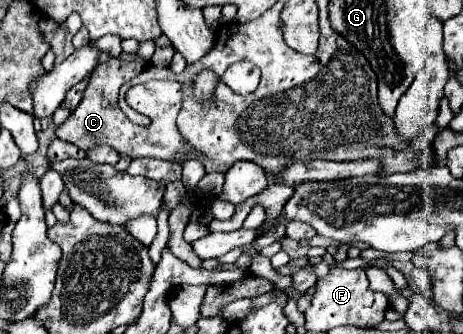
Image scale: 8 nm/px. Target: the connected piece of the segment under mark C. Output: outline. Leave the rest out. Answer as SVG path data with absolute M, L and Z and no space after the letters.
M111 57L109 61L97 65L97 69L89 77L89 83L85 87L79 107L67 117L67 121L55 131L55 135L59 139L65 139L65 141L77 145L83 151L87 151L95 145L107 143L115 151L119 151L121 157L125 157L125 155L155 157L155 159L165 159L165 161L173 161L173 163L185 163L185 161L195 159L195 161L203 163L205 157L201 153L197 153L187 141L183 141L181 133L177 129L169 129L165 125L149 125L149 127L133 125L125 117L125 113L117 107L117 95L119 95L121 86L127 81L131 81L133 77L137 77L137 73L141 73L141 69L147 69L147 61L143 61L143 59L123 62L119 60L119 57Z

